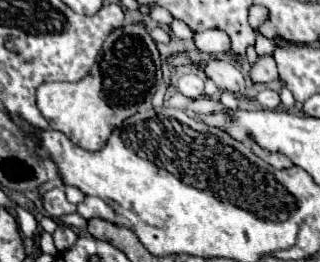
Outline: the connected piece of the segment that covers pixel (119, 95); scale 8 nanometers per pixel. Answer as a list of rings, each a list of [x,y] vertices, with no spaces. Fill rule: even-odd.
[[[128,24],[112,32],[102,48],[100,66],[80,82],[52,82],[42,84],[36,90],[36,102],[42,116],[58,126],[76,146],[84,150],[100,150],[110,134],[132,114],[138,106],[152,94],[152,90],[162,82],[160,54],[158,48],[142,24]]]

